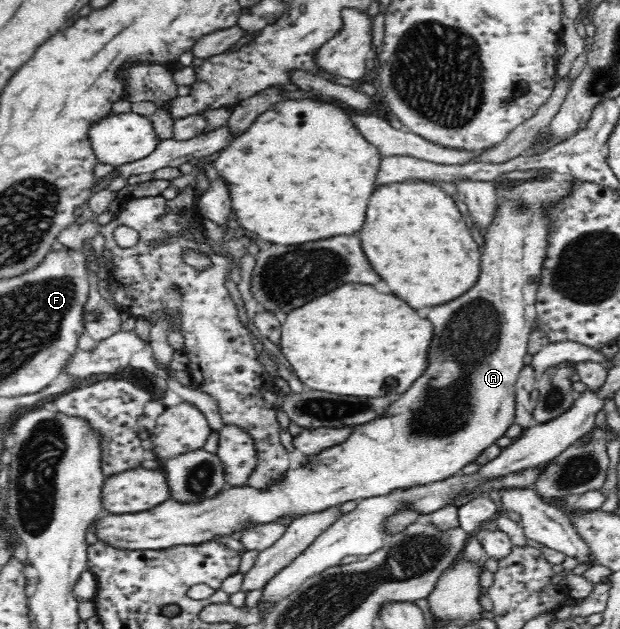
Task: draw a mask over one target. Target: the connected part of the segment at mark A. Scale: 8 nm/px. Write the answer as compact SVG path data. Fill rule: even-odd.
M550 176L534 180L534 182L524 182L516 188L512 188L512 200L508 204L500 204L500 210L496 210L495 218L492 218L490 230L486 232L486 248L484 248L484 256L482 256L481 271L475 285L463 295L460 295L456 300L442 304L442 306L434 306L428 312L428 320L434 324L434 338L432 338L432 366L428 366L428 370L422 374L422 378L418 378L410 390L406 390L400 400L396 400L394 404L390 404L390 408L386 410L381 416L378 416L372 422L363 422L361 425L355 426L355 429L343 443L332 448L324 449L321 454L318 454L314 460L308 463L308 466L296 468L296 470L288 470L285 472L280 482L276 482L270 490L256 489L256 487L230 487L226 486L223 491L220 491L216 496L198 502L196 504L181 503L170 498L162 504L154 506L150 510L144 510L142 513L134 514L112 514L104 513L102 518L95 522L93 529L96 533L97 541L104 541L116 549L136 549L136 550L164 550L180 545L200 545L200 542L208 542L214 540L216 536L224 534L232 534L234 530L240 532L245 530L245 525L250 521L253 523L275 523L284 518L284 514L298 514L298 512L316 513L320 510L330 509L331 506L344 504L350 500L363 500L364 498L384 496L384 494L392 493L396 489L408 489L408 486L424 485L428 482L444 481L444 478L450 478L466 465L470 465L475 461L480 454L483 453L488 446L494 445L500 436L510 426L515 424L515 386L518 382L519 374L524 368L524 356L526 356L526 348L528 348L528 340L530 334L536 329L536 298L540 284L540 274L543 272L544 256L546 256L546 246L548 246L548 223L546 223L546 215L544 215L544 206L552 206L558 198L566 196L570 192L568 182L554 182ZM520 204L525 204L527 209L522 211Z

